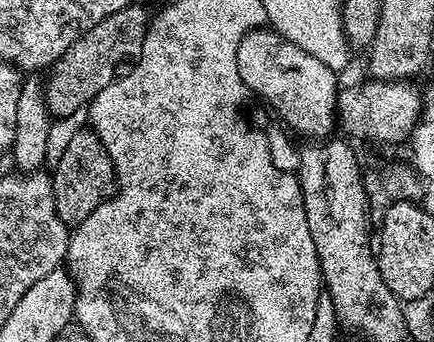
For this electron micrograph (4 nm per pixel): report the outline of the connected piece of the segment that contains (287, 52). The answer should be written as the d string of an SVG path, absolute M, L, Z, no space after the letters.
M264 28L247 33L245 39L241 39L241 47L237 47L237 67L248 91L256 93L293 132L311 137L307 139L327 139L332 136L331 128L336 128L337 125L337 102L341 89L341 85L335 82L336 70L325 67L278 33L266 31Z

